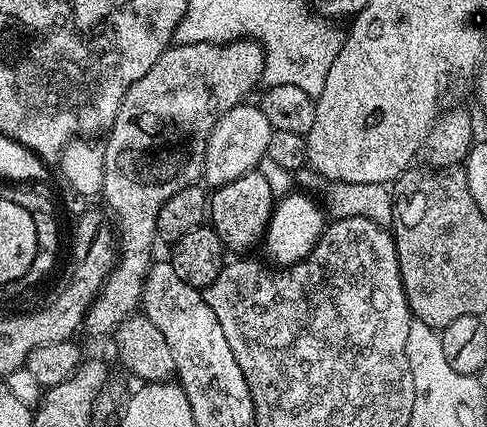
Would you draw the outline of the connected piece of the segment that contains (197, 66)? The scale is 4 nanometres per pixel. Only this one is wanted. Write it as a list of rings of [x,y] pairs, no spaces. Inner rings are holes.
[[[232,39],[230,43],[175,43],[174,45],[167,48],[165,53],[161,53],[161,57],[157,57],[157,65],[153,65],[153,69],[149,69],[149,73],[145,73],[145,77],[141,77],[141,81],[133,81],[133,85],[129,85],[129,93],[125,93],[125,97],[121,101],[121,109],[117,109],[117,117],[113,121],[111,130],[106,132],[105,142],[103,143],[103,168],[105,169],[105,177],[103,178],[103,189],[101,192],[101,199],[107,202],[106,210],[109,212],[111,210],[111,215],[115,218],[114,230],[117,232],[117,258],[115,260],[115,267],[109,273],[109,277],[105,281],[103,288],[99,290],[99,295],[91,302],[91,308],[87,310],[87,317],[85,320],[85,331],[88,331],[91,335],[107,335],[110,336],[114,332],[115,328],[119,326],[120,323],[124,323],[129,316],[136,314],[137,308],[140,306],[143,297],[143,286],[145,285],[145,277],[147,276],[147,270],[151,267],[153,262],[153,256],[151,256],[151,246],[157,243],[157,236],[155,230],[157,229],[157,213],[161,209],[161,205],[165,201],[169,201],[169,197],[173,197],[177,193],[186,191],[188,189],[194,188],[196,186],[195,182],[198,184],[203,177],[203,154],[205,153],[205,145],[207,144],[207,138],[211,132],[211,124],[215,122],[216,118],[225,113],[229,113],[229,109],[233,109],[237,104],[244,102],[248,98],[247,95],[255,87],[255,82],[258,84],[263,78],[263,44],[256,43],[254,39]]]

